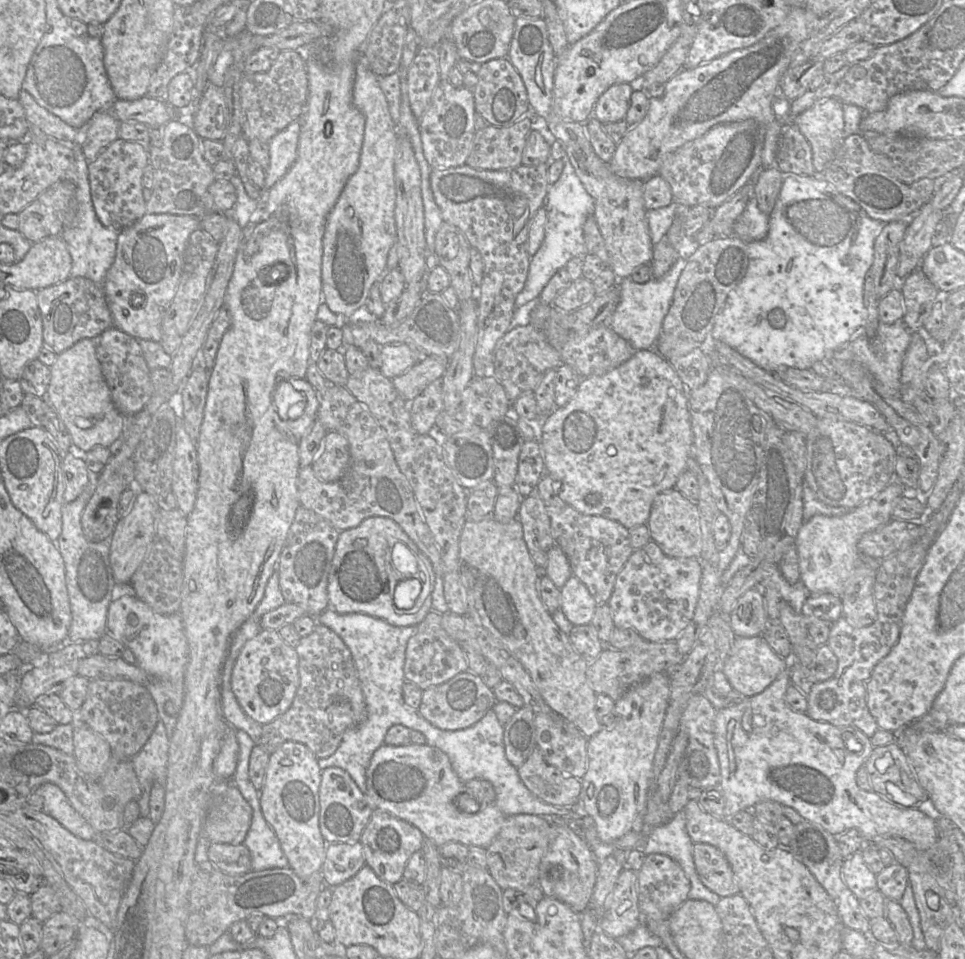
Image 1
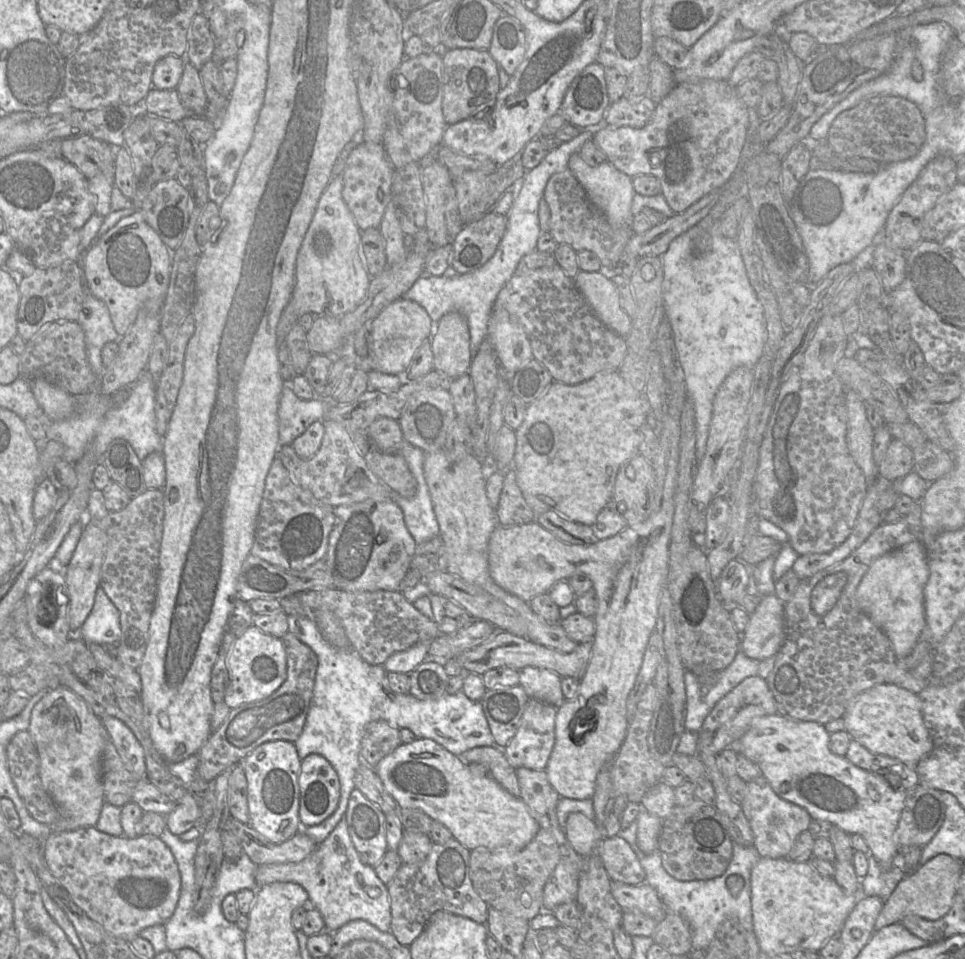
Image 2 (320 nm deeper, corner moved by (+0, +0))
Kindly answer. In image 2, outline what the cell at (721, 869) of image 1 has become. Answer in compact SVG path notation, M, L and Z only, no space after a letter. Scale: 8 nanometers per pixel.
M695 798L687 805L676 805L662 820L658 850L664 869L675 879L711 880L727 869L733 855L733 841L725 825L725 816L719 809L714 804Z

